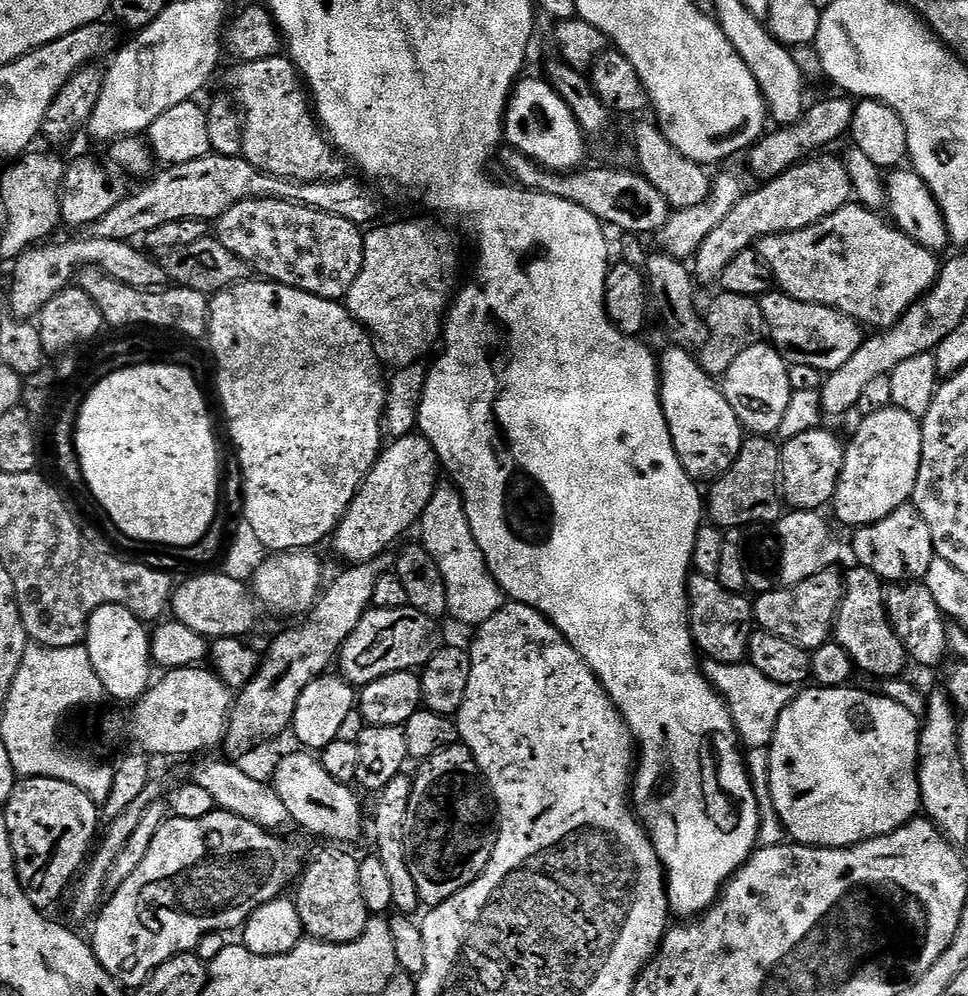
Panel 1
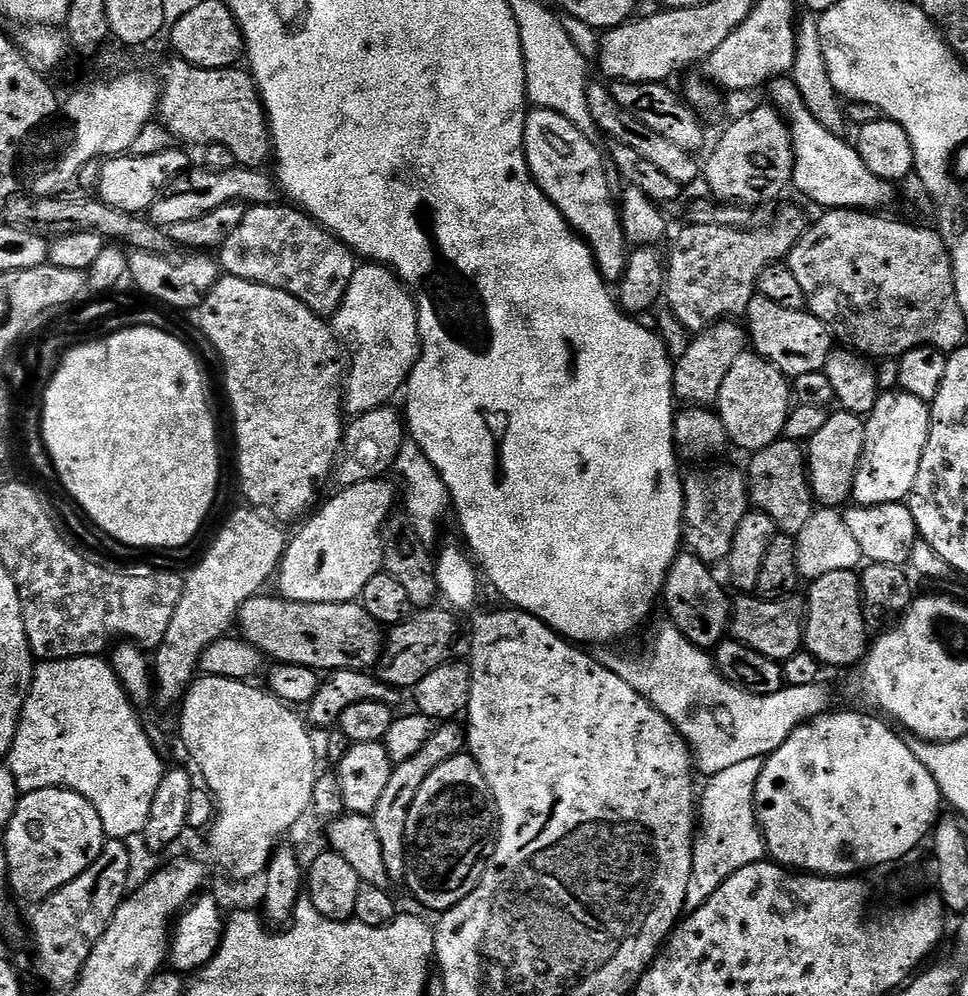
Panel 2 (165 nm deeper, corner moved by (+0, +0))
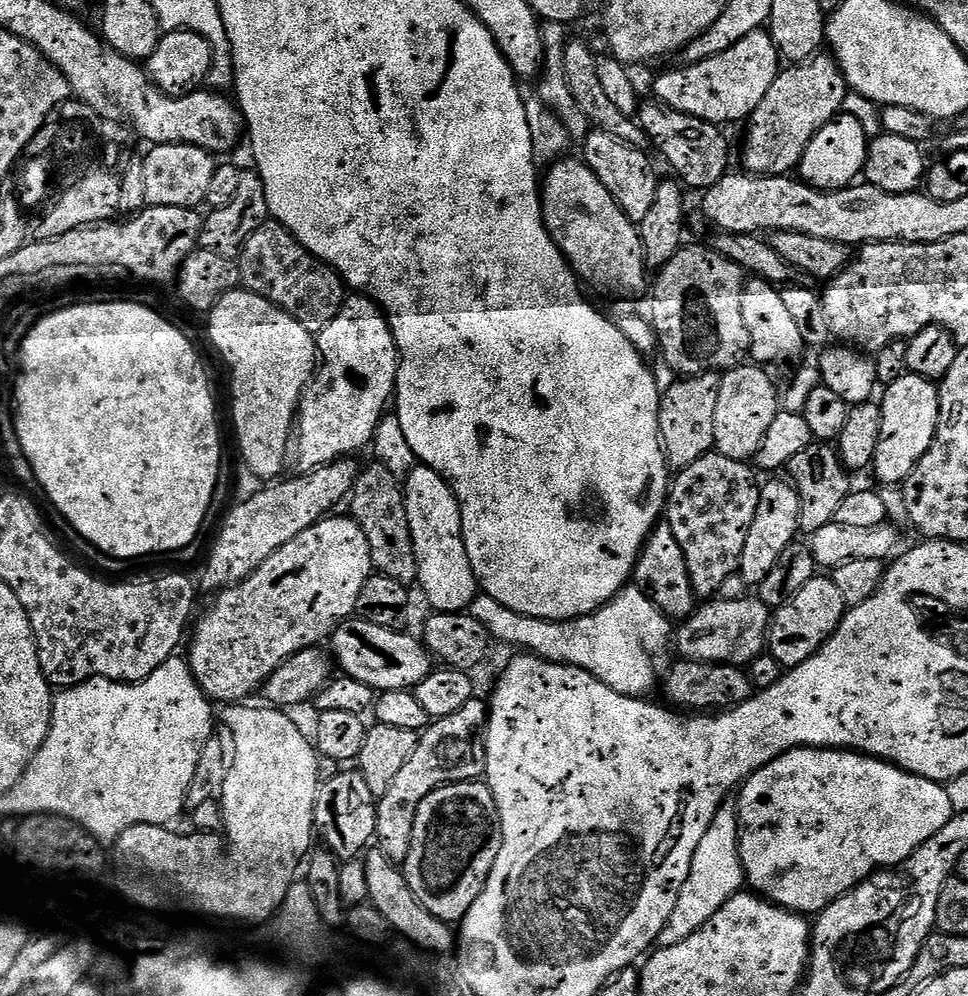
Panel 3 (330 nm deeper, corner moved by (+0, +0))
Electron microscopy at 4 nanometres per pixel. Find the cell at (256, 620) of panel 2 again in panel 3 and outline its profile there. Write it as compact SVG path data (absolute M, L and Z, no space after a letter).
M349 618L336 625L332 631L330 652L343 675L366 682L377 693L411 689L432 673L434 656L423 639L416 637L415 640L410 633L408 630L387 628L359 618Z

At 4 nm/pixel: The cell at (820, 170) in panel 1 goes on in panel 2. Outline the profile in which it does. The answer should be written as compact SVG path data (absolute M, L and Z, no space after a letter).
M784 208L776 225L761 228L742 229L730 226L706 226L689 223L676 236L672 244L672 253L666 256L666 279L664 281L663 299L668 300L668 308L672 316L684 328L689 328L689 333L695 334L704 331L709 324L718 320L740 318L745 315L752 301L757 295L756 283L766 270L766 266L787 261L792 252L792 245L804 235L806 223L804 216L796 208Z

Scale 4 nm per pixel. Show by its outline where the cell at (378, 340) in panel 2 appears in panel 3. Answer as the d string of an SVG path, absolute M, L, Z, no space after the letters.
M352 294L345 299L334 322L319 329L316 336L318 371L300 402L298 435L294 444L300 447L300 460L304 466L329 464L341 458L351 457L359 448L367 449L376 433L378 422L385 416L387 406L396 390L396 375L400 369L400 352L379 304L363 294Z

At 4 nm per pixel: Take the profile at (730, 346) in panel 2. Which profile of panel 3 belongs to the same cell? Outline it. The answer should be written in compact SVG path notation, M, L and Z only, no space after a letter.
M707 372L701 376L676 378L676 381L669 388L663 389L660 397L660 409L658 410L658 426L660 427L660 445L664 447L664 459L667 460L669 469L686 468L715 449L714 414L718 407L719 389L720 376L714 372Z

